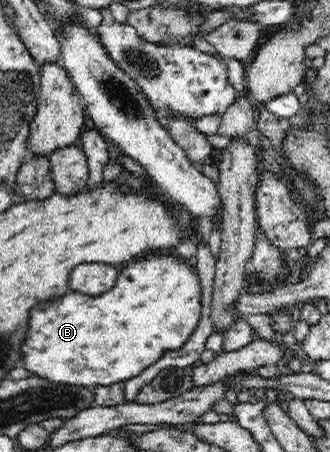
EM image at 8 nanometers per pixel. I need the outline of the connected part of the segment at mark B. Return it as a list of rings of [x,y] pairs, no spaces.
[[[159,255],[145,257],[131,263],[121,271],[115,287],[99,297],[87,297],[83,293],[67,293],[57,301],[45,301],[31,309],[31,325],[27,341],[21,347],[23,367],[37,377],[53,383],[96,387],[113,385],[131,379],[153,365],[169,351],[181,349],[193,335],[201,318],[201,289],[199,279],[179,257]]]

